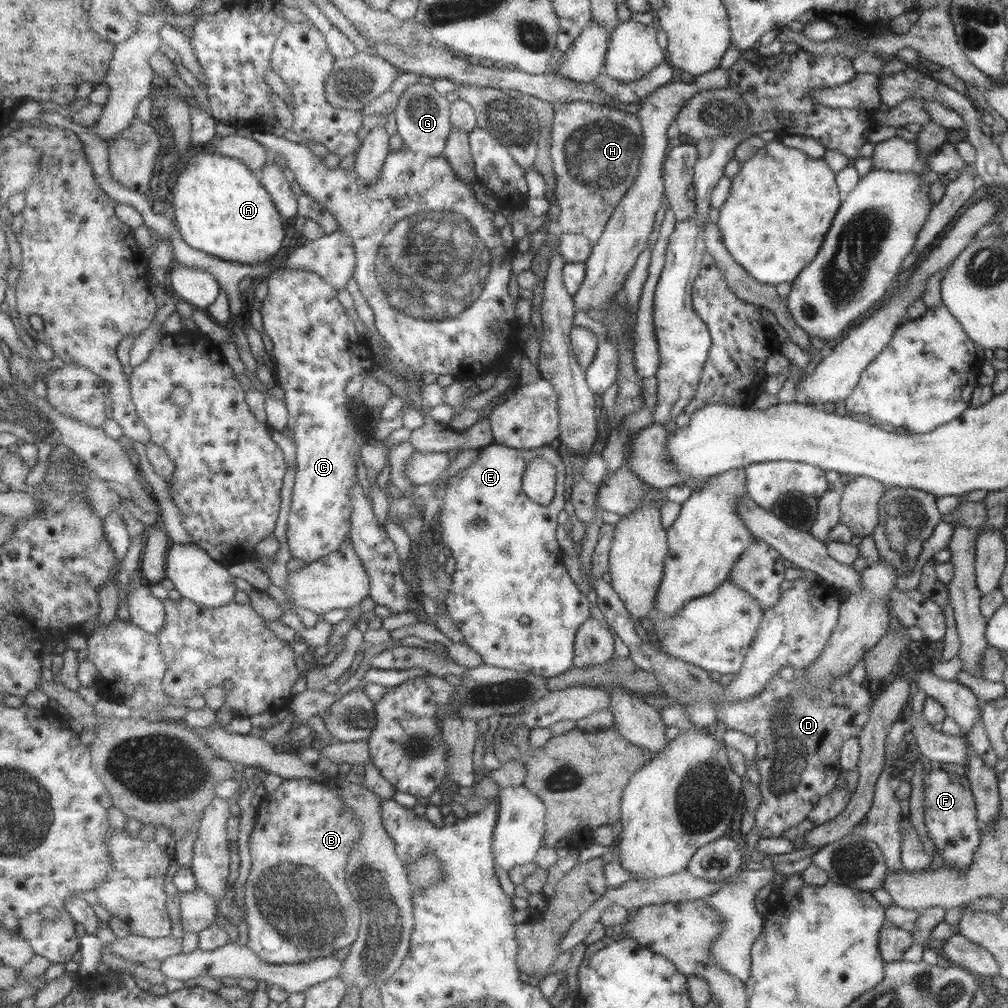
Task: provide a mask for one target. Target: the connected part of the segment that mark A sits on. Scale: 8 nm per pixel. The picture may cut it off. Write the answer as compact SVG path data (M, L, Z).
M210 147L201 149L189 158L185 170L179 173L172 193L175 224L185 241L201 252L223 260L253 265L271 260L283 248L283 240L287 236L283 217L260 175L243 160L217 154Z

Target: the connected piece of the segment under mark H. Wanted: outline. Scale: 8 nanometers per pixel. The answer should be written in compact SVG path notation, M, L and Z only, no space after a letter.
M587 101L554 103L554 109L553 162L557 175L554 202L562 210L557 228L561 233L581 234L594 245L640 170L644 150L640 121L636 114Z

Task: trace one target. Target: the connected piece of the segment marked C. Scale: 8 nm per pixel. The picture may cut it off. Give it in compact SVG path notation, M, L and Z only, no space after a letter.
M279 269L274 271L268 277L269 284L269 295L264 301L259 303L260 312L262 313L263 319L263 330L269 335L270 339L274 343L274 348L271 355L274 357L277 369L277 376L279 385L282 387L285 393L285 404L290 412L290 419L288 427L294 432L293 439L297 448L297 458L296 458L296 478L293 486L292 493L292 503L290 507L290 514L287 520L287 531L286 540L290 548L290 552L293 557L308 561L312 563L313 561L319 560L323 557L329 556L331 553L339 550L345 542L345 538L350 538L350 534L353 528L353 509L355 506L351 502L351 487L355 485L357 481L355 472L357 472L357 454L361 459L361 451L363 450L363 445L357 445L355 442L356 433L360 433L361 436L365 436L366 439L371 438L373 434L369 431L368 420L370 420L369 410L365 410L363 404L357 404L354 398L348 398L345 396L345 386L349 384L349 380L354 376L360 374L369 374L377 366L376 356L371 346L368 344L367 338L362 334L359 334L359 330L355 328L355 322L349 318L349 314L345 312L345 306L339 302L337 298L337 290L329 281L325 280L324 277L315 271L310 271L309 269Z

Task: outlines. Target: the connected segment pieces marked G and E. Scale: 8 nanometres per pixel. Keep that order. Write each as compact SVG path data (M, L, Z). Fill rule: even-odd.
M419 81L408 85L397 102L395 116L399 135L406 149L429 156L444 154L449 137L454 132L451 122L451 102L447 100L445 94L437 92L433 84L421 84Z
M494 442L481 450L476 462L470 468L461 472L461 475L455 475L453 479L449 481L447 490L441 494L442 503L439 508L439 530L445 546L447 546L450 552L456 557L456 568L453 572L453 587L449 589L449 597L446 598L448 612L451 618L459 624L461 632L465 634L465 643L481 656L485 664L525 672L531 675L535 674L535 676L545 676L546 678L549 678L549 676L559 676L567 672L575 664L576 636L581 628L581 623L583 623L583 620L585 620L587 614L589 614L590 602L587 602L587 598L581 594L581 588L579 588L577 582L569 576L569 572L567 572L567 568L562 561L565 552L563 552L563 548L558 540L558 529L560 526L559 515L561 515L561 511L564 510L563 508L565 508L565 504L567 504L569 500L569 496L565 494L565 492L567 492L565 484L567 484L567 466L565 466L565 460L557 449L551 448L550 445L545 445L541 448L520 449L511 448L509 445ZM536 459L549 462L549 464L555 466L557 470L557 492L553 502L551 502L549 506L543 506L543 504L535 502L532 498L529 498L529 495L523 490L522 479L529 464L532 464ZM523 615L527 615L531 620L528 625L523 625L519 622L519 618Z

